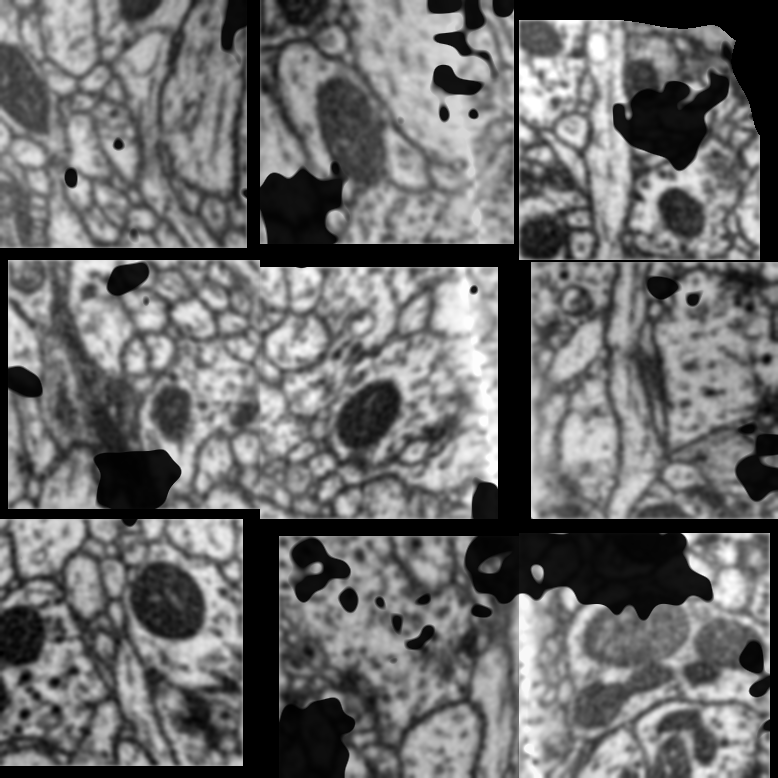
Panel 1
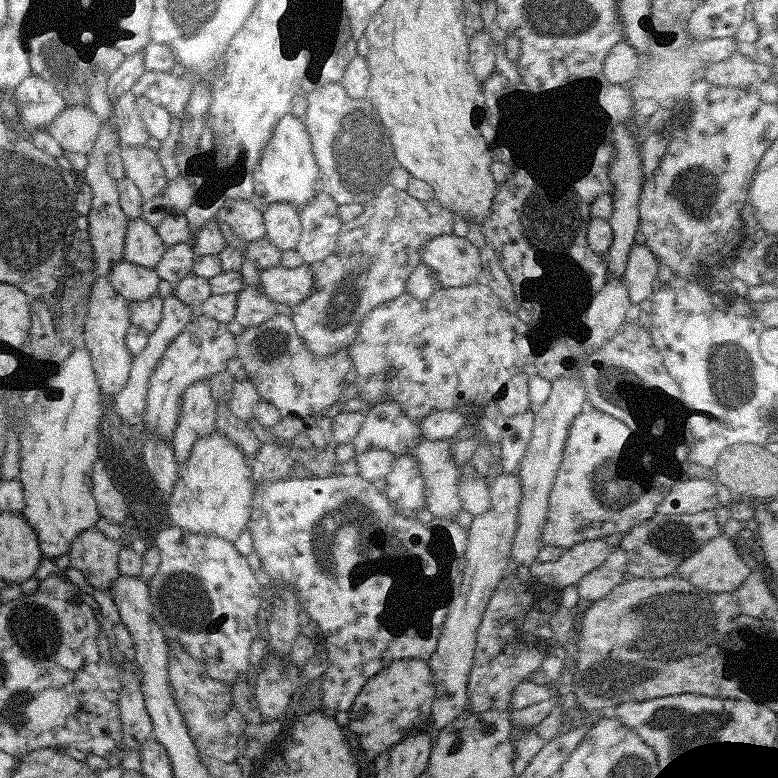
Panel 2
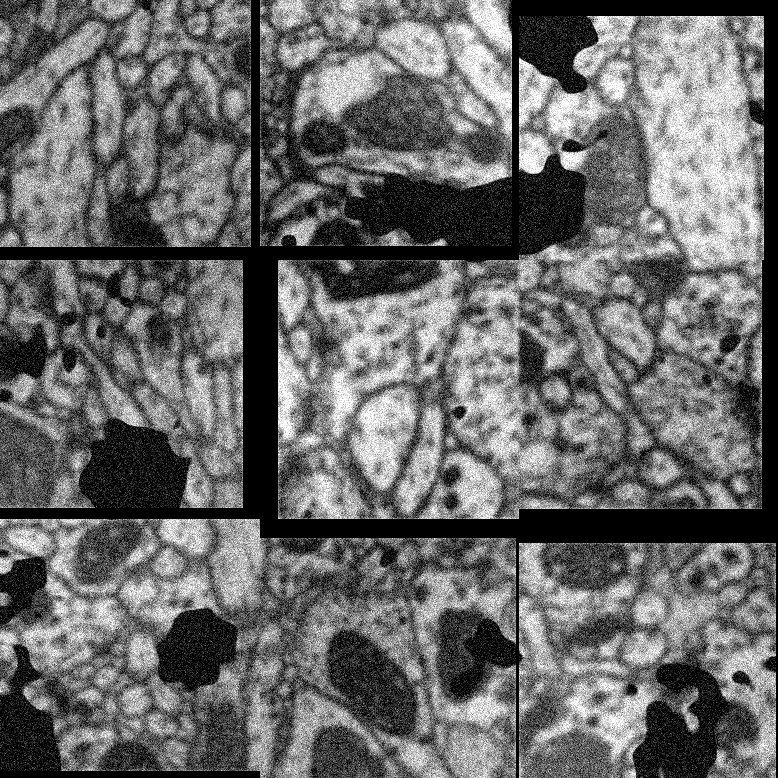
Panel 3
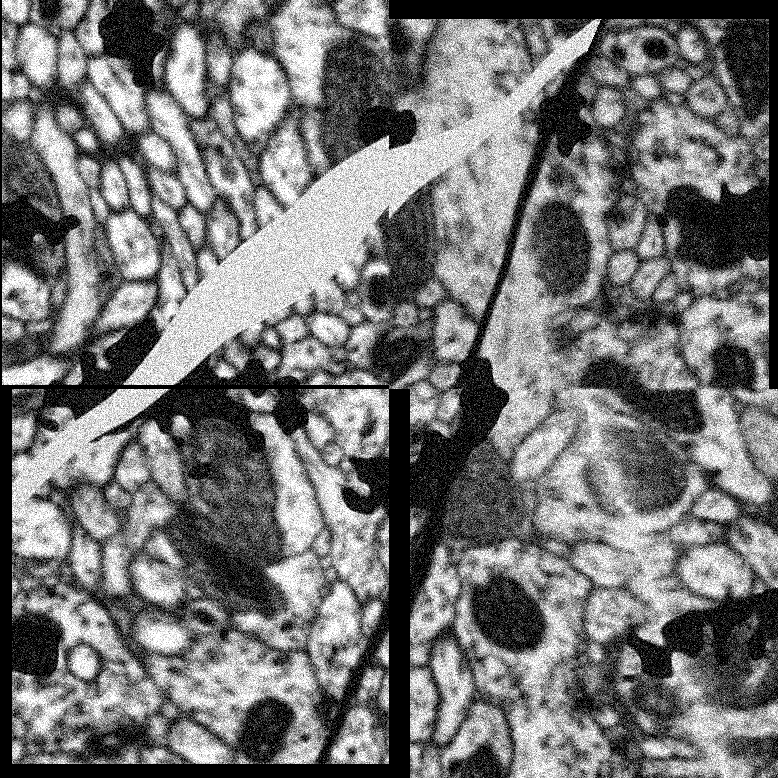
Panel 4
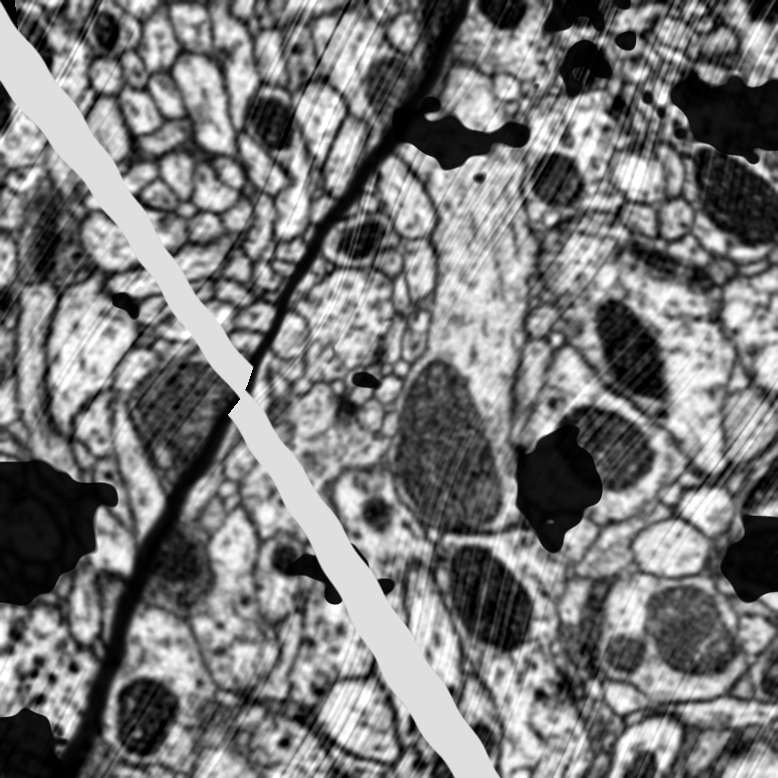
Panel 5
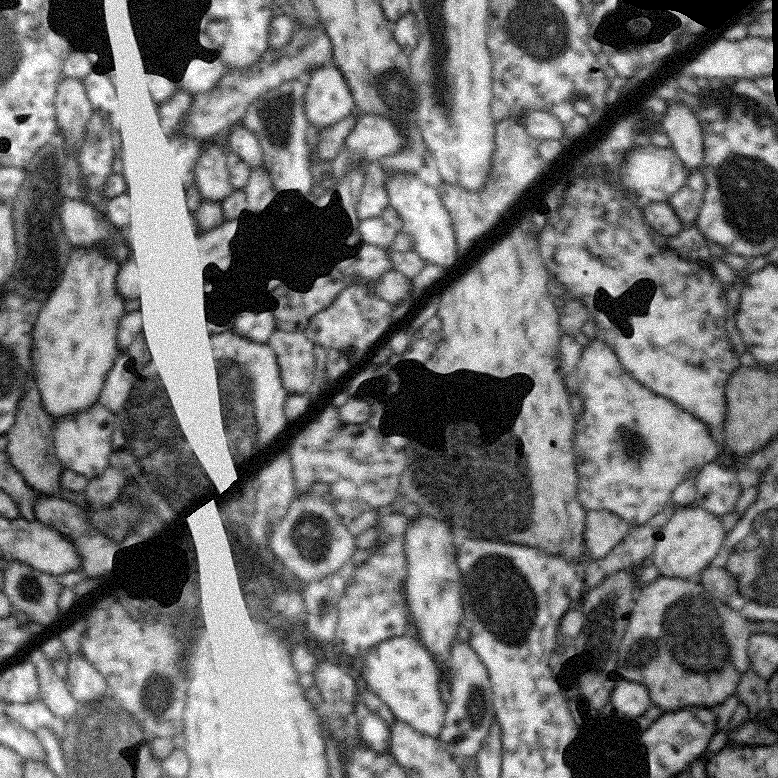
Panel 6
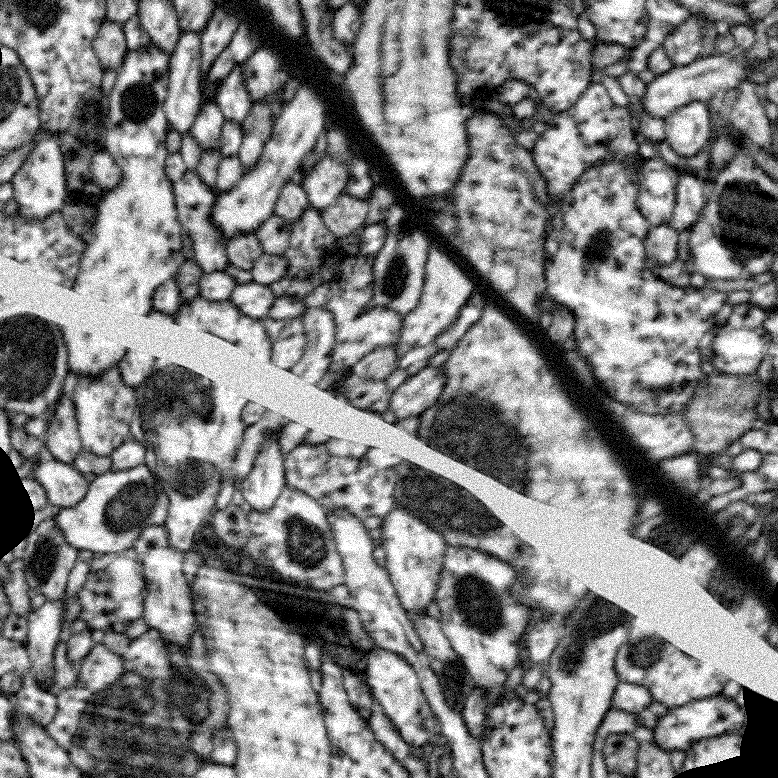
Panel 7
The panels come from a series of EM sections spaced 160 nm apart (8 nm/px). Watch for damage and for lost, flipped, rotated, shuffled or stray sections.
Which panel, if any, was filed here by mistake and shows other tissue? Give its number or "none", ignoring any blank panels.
none

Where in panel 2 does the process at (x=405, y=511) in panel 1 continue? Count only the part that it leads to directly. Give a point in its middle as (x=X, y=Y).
(x=405, y=487)

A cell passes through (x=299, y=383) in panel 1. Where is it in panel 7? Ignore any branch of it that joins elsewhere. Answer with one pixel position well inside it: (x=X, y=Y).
(x=347, y=217)

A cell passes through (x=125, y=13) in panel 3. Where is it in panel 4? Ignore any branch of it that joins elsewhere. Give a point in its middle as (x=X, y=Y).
(x=135, y=248)

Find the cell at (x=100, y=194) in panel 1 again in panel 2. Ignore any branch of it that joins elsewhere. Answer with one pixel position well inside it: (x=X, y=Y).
(x=142, y=166)

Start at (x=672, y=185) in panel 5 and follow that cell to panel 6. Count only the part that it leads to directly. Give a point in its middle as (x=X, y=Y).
(x=682, y=125)

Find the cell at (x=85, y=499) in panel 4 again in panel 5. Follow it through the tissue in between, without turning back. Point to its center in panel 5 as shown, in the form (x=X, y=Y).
(x=51, y=453)

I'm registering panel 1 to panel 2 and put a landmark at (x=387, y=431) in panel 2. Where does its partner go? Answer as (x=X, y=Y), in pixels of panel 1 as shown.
(x=362, y=461)

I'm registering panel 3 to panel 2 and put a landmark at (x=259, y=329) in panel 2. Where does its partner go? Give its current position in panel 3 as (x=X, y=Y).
(x=238, y=49)

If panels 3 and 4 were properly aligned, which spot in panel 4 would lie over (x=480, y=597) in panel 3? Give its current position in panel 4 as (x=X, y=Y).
(x=747, y=322)

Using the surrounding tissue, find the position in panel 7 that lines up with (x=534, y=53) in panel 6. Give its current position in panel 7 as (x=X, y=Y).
(x=508, y=26)

